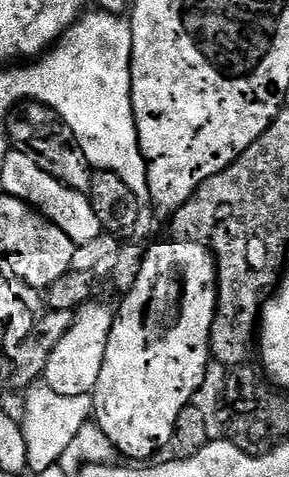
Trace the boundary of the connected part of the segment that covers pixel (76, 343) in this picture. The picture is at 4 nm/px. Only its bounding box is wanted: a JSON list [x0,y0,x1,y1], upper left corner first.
[43,302,114,402]

